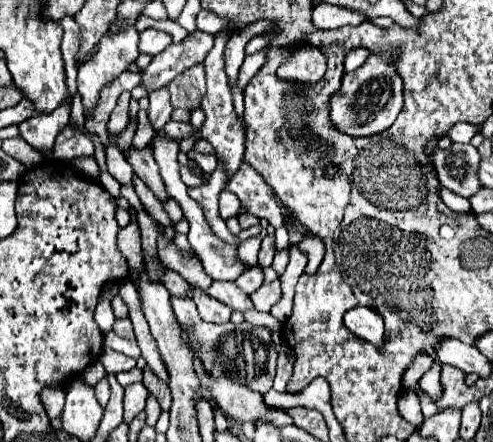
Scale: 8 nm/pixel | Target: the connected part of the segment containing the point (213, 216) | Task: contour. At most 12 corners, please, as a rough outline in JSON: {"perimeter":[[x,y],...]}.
{"perimeter":[[223,161],[205,185],[189,189],[221,241],[239,247],[221,219],[217,197],[227,183]]}

